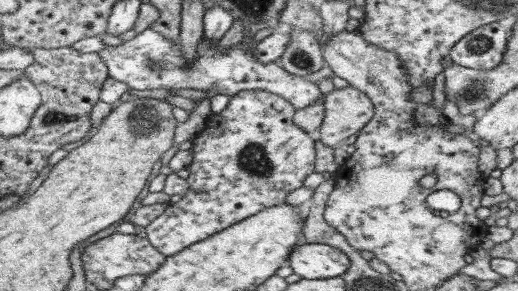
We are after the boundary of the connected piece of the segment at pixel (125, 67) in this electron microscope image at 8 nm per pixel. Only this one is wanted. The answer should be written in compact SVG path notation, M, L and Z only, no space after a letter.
M147 28L143 32L137 33L137 35L126 42L122 42L122 44L119 44L118 46L112 47L111 45L105 47L103 50L99 50L98 55L99 58L107 65L108 68L108 76L111 78L114 78L115 80L124 82L128 88L134 88L137 90L155 90L155 88L194 88L197 90L218 90L218 94L226 94L230 95L231 97L234 94L241 93L243 91L248 91L248 90L264 90L267 91L268 93L273 93L273 94L278 94L280 97L285 98L285 100L288 100L291 104L291 106L295 107L297 110L301 108L305 108L306 106L311 106L318 98L322 98L324 96L323 93L321 93L321 90L319 89L319 85L316 83L313 83L311 81L307 81L303 79L303 77L299 77L295 74L291 74L290 72L287 72L283 67L279 65L277 62L268 62L267 64L263 64L262 62L259 62L255 57L254 54L252 53L252 49L249 49L249 44L253 44L253 36L245 36L245 38L238 44L235 45L234 47L231 47L229 51L225 51L225 53L220 53L217 51L217 43L218 42L210 42L210 40L206 40L204 36L202 37L202 40L200 40L200 43L198 44L198 51L197 51L197 56L194 58L194 60L185 60L182 55L182 48L180 48L180 41L172 42L171 40L167 40L160 32L157 30L153 30L152 28Z

